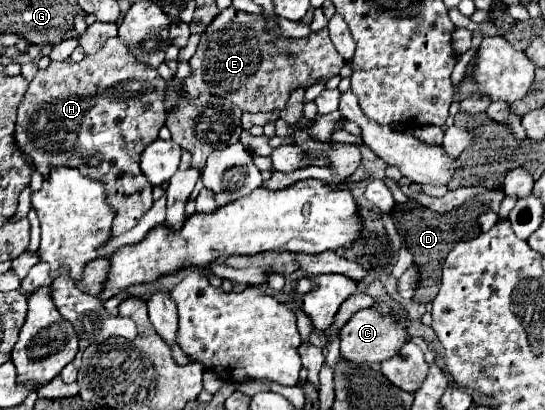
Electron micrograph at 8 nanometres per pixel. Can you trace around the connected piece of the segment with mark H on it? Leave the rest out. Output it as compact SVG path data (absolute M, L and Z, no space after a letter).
M109 38L97 54L85 56L77 64L69 60L51 62L47 70L39 70L35 74L35 78L29 82L23 104L17 110L17 146L27 156L31 156L35 170L41 176L49 174L51 168L69 166L81 170L81 174L87 178L101 180L109 194L109 204L117 210L117 216L113 220L113 236L119 236L137 226L141 216L153 204L153 186L149 186L149 180L145 178L145 174L141 174L139 156L149 142L159 138L159 130L165 126L165 90L167 84L155 68L145 66L145 62L133 58L121 38Z

